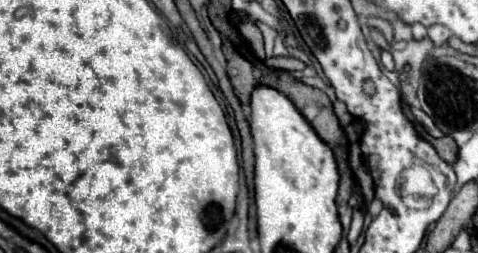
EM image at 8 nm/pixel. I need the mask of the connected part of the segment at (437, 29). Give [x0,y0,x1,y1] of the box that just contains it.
[428,24,452,46]

